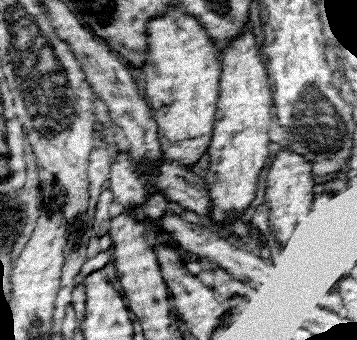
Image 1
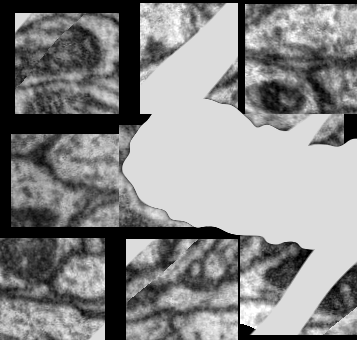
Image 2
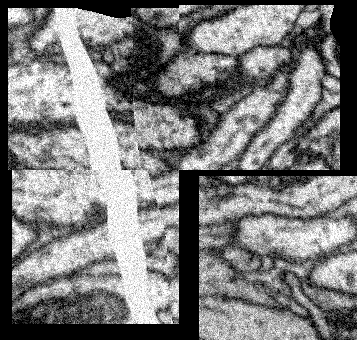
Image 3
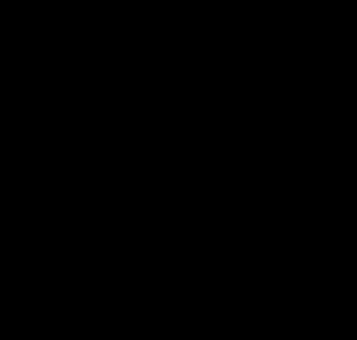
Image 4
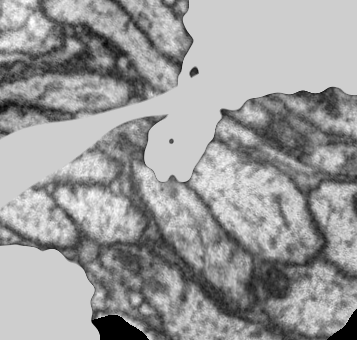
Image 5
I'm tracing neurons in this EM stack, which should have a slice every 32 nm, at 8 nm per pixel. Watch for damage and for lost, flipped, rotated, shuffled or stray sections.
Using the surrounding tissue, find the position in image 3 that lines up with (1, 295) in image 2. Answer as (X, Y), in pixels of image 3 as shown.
(118, 122)

